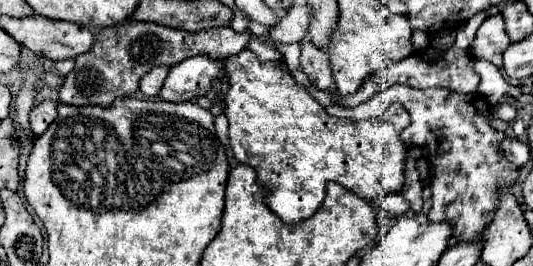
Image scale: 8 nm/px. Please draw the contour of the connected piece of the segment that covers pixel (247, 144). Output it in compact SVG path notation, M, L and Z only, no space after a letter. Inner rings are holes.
M245 48L243 52L239 52L239 54L235 54L235 56L229 56L229 58L225 60L225 70L227 70L227 74L229 74L229 76L227 76L227 78L229 78L229 90L227 90L227 94L225 94L225 116L227 116L227 120L229 120L229 142L231 142L233 156L235 156L241 164L247 164L247 166L255 168L255 172L257 172L257 182L259 182L261 186L269 186L269 188L271 188L271 196L267 196L265 202L269 204L269 208L271 208L283 222L295 224L295 222L301 222L303 218L313 216L313 214L317 212L317 208L321 206L321 202L323 202L325 184L327 184L329 180L341 182L341 186L345 186L347 190L355 192L357 196L361 194L361 198L365 198L367 202L373 202L373 204L375 204L375 200L377 200L379 196L383 196L383 194L387 194L387 192L397 192L397 190L401 188L401 184L403 184L403 162L405 162L405 152L407 152L407 150L405 150L405 144L403 144L401 138L399 138L399 132L401 132L401 128L405 128L405 124L409 124L409 114L405 112L405 108L403 108L399 102L393 102L383 118L369 118L369 120L335 118L335 116L329 116L329 114L325 112L325 108L323 108L303 86L299 86L299 84L293 80L293 76L287 72L287 66L281 64L281 62L277 62L277 60L273 60L273 62L261 62L251 50Z

